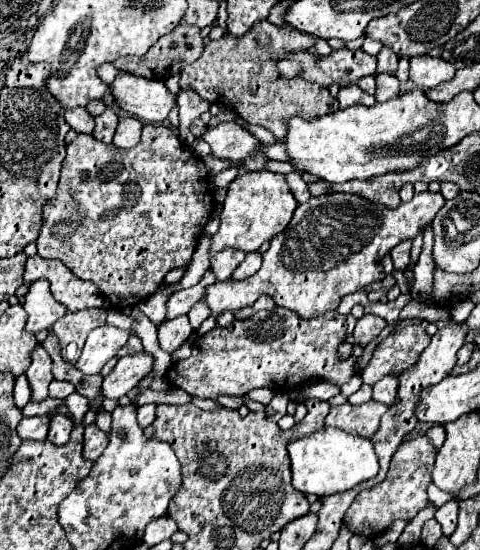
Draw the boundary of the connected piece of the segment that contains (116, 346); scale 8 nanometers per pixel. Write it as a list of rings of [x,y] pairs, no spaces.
[[[99,326],[95,328],[81,350],[81,356],[75,364],[83,374],[99,374],[105,362],[117,356],[117,352],[125,346],[129,338],[129,330],[121,330],[115,326]]]

